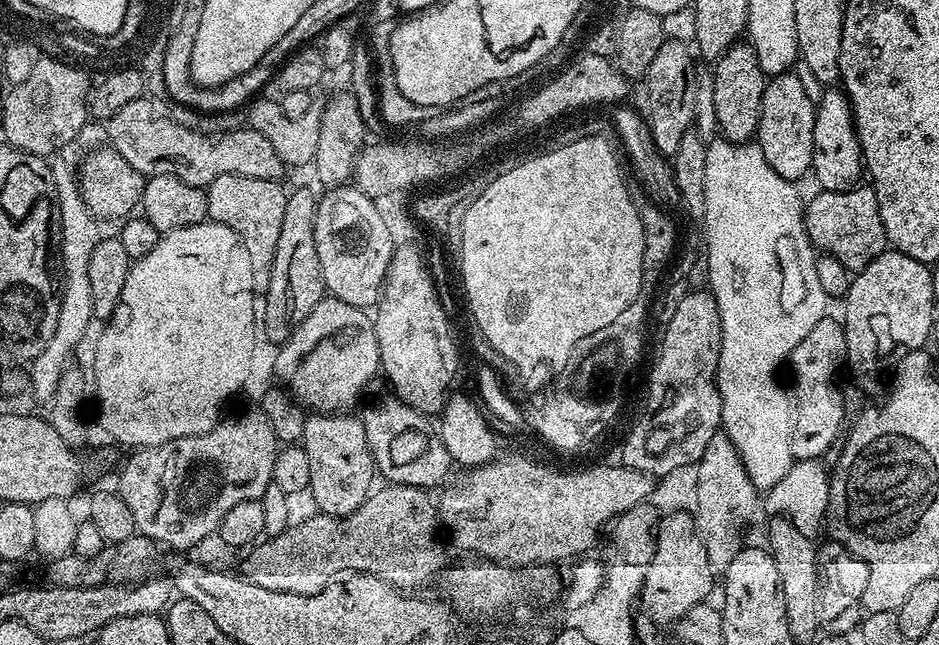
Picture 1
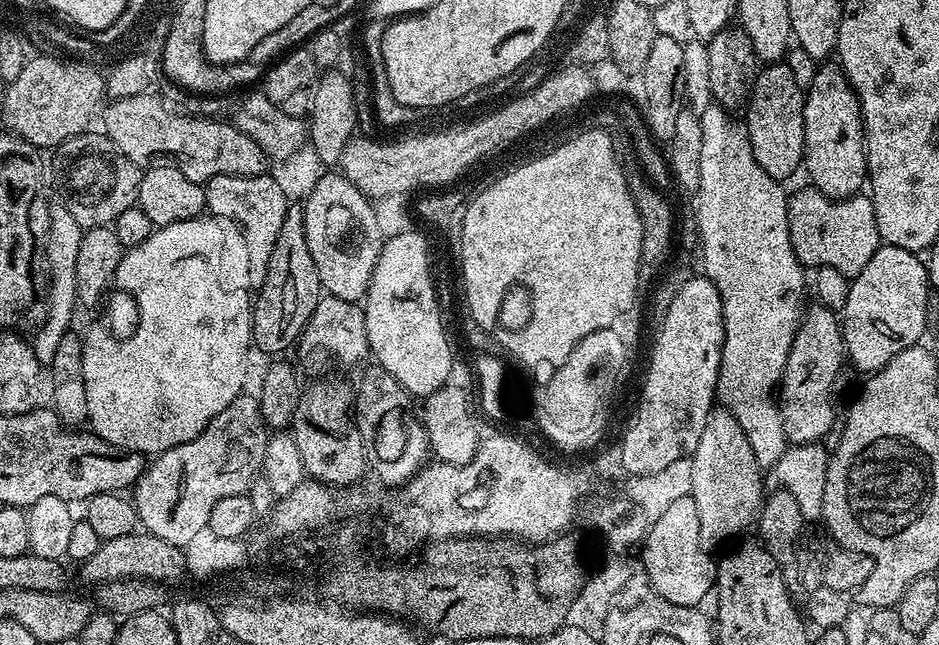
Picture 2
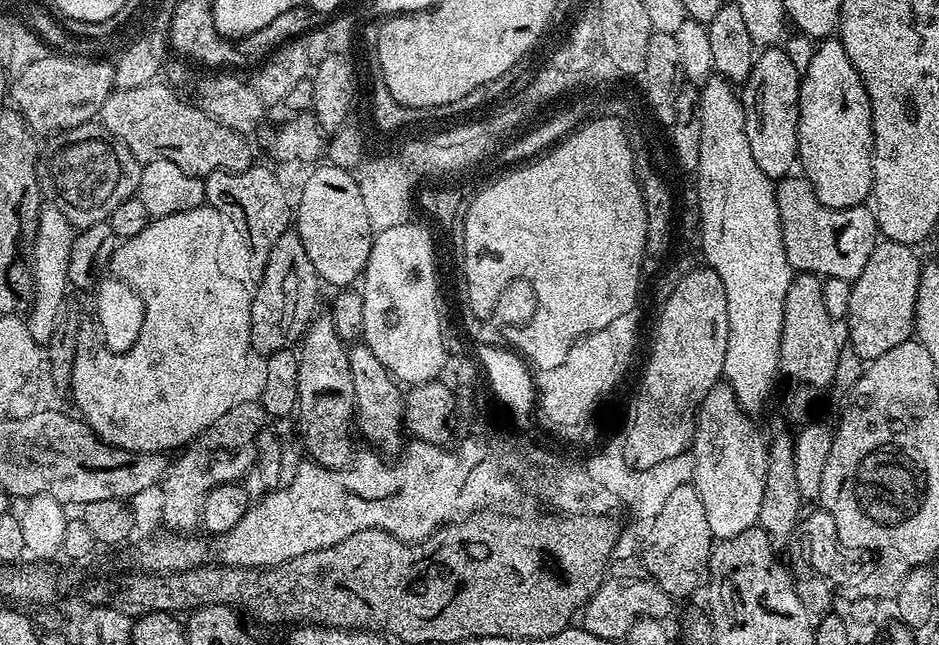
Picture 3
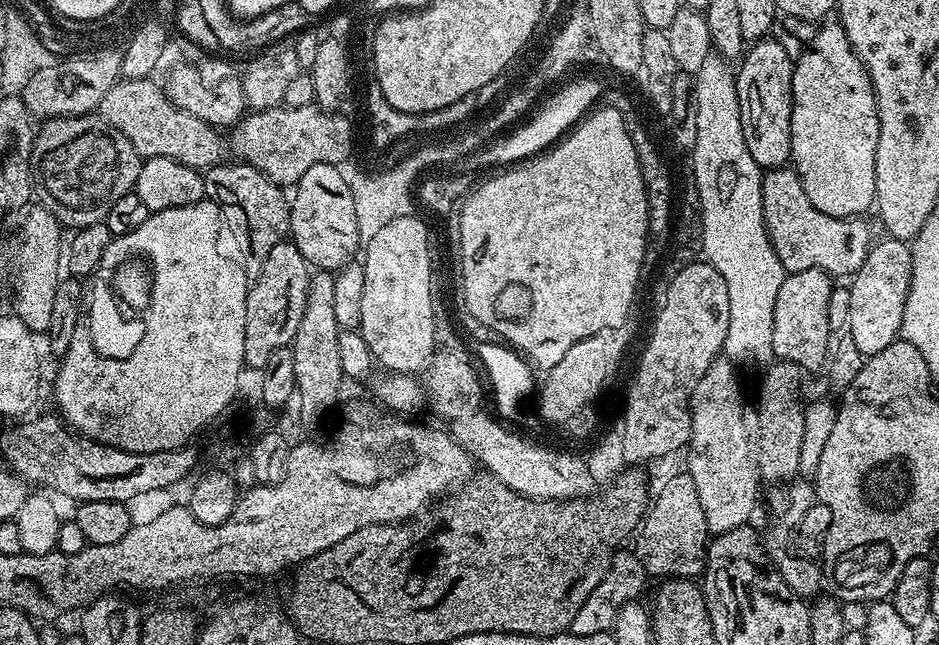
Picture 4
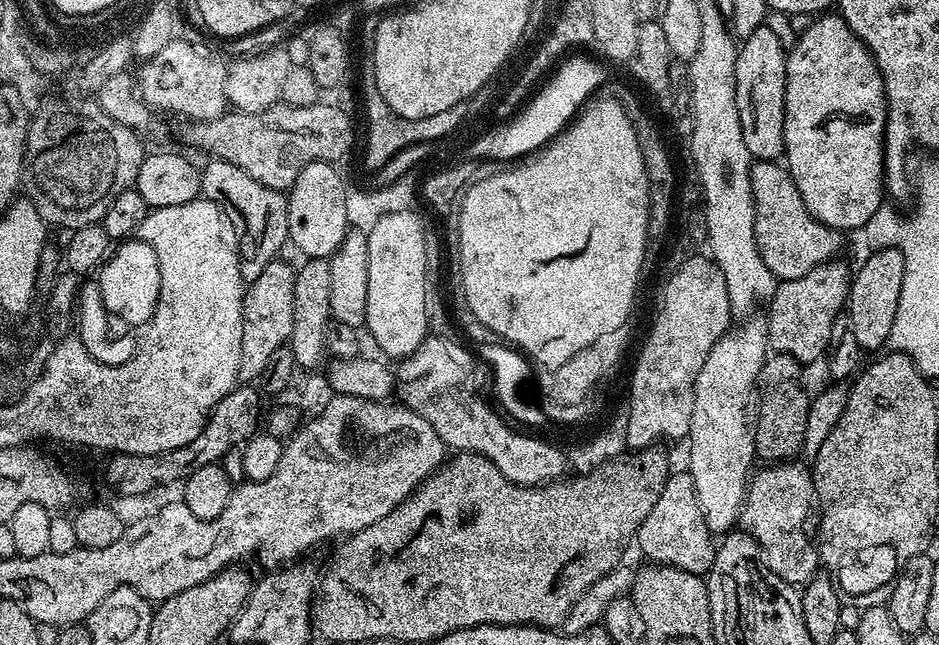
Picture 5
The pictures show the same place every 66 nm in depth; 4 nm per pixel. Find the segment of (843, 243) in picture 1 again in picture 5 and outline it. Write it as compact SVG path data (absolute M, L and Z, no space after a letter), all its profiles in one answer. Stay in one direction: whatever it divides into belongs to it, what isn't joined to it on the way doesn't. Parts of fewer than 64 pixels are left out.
M775 160L755 161L750 170L750 190L754 198L754 238L762 262L777 281L802 278L814 266L839 257L839 231L827 228L806 210L798 186L783 163Z

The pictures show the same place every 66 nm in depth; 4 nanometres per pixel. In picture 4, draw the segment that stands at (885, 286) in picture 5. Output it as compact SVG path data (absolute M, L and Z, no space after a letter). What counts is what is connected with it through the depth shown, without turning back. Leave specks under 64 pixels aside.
M877 239L866 254L866 262L850 280L850 328L861 354L867 358L886 350L900 336L902 310L906 306L906 294L910 290L912 273L912 249L903 240Z

